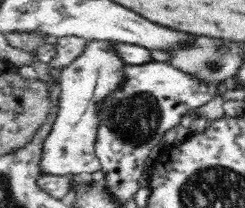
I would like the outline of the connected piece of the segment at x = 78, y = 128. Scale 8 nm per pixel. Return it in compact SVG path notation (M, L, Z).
M98 40L87 42L84 53L61 71L59 108L54 127L42 151L44 174L73 177L80 173L93 174L101 170L102 165L95 151L100 123L98 103L110 96L114 87L118 87L118 83L122 81L122 67L126 64L112 50L112 45L115 44Z

